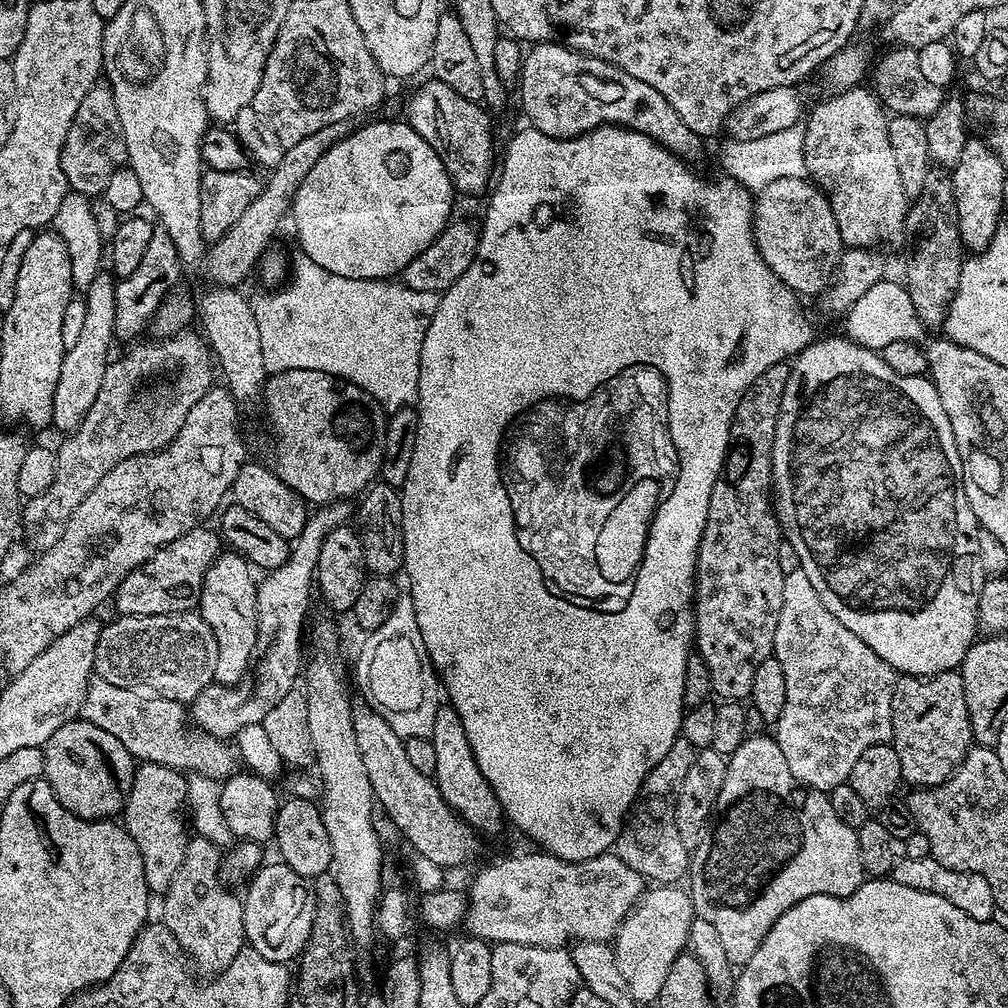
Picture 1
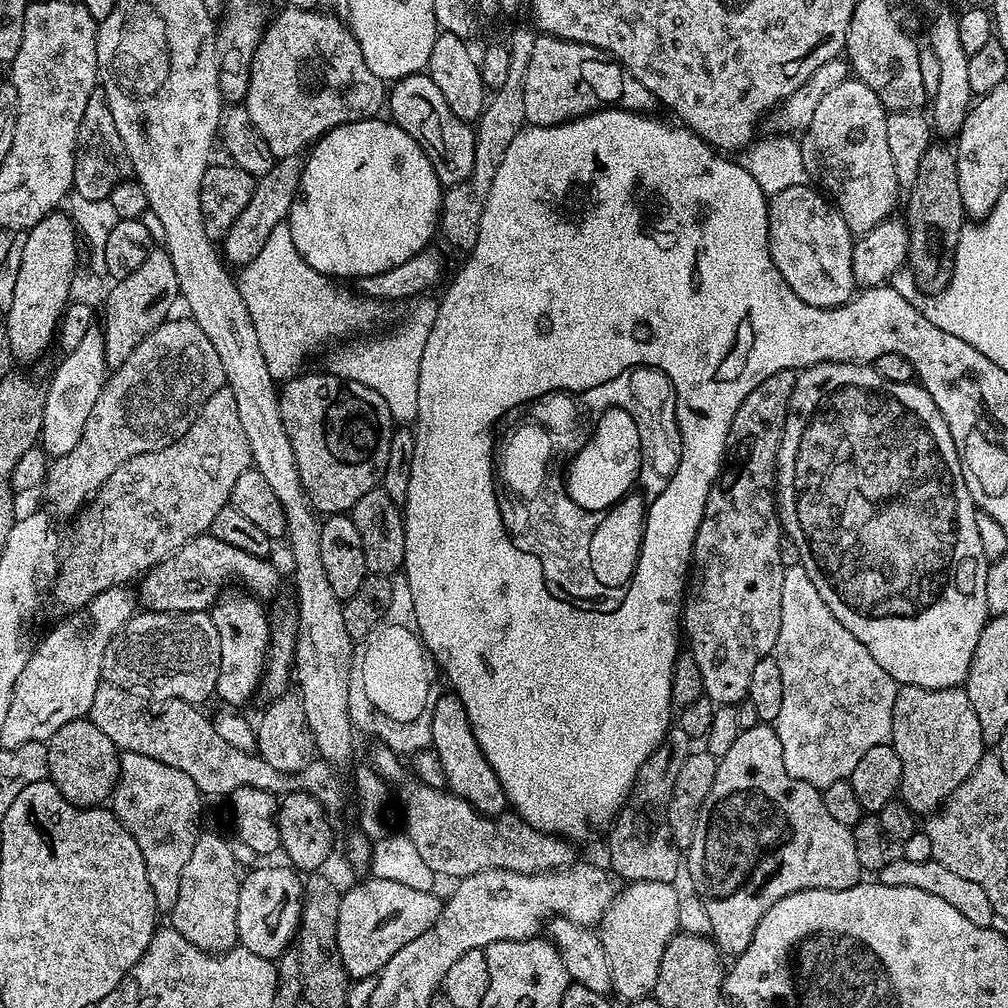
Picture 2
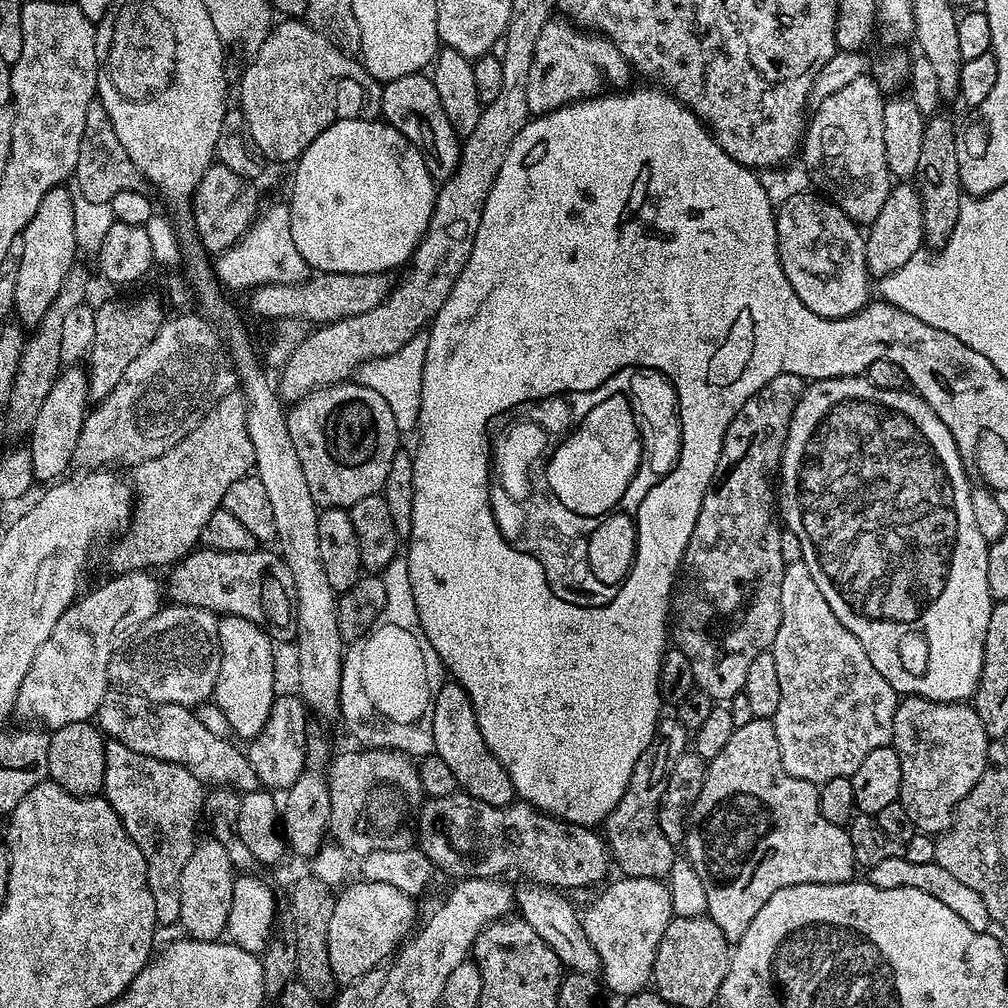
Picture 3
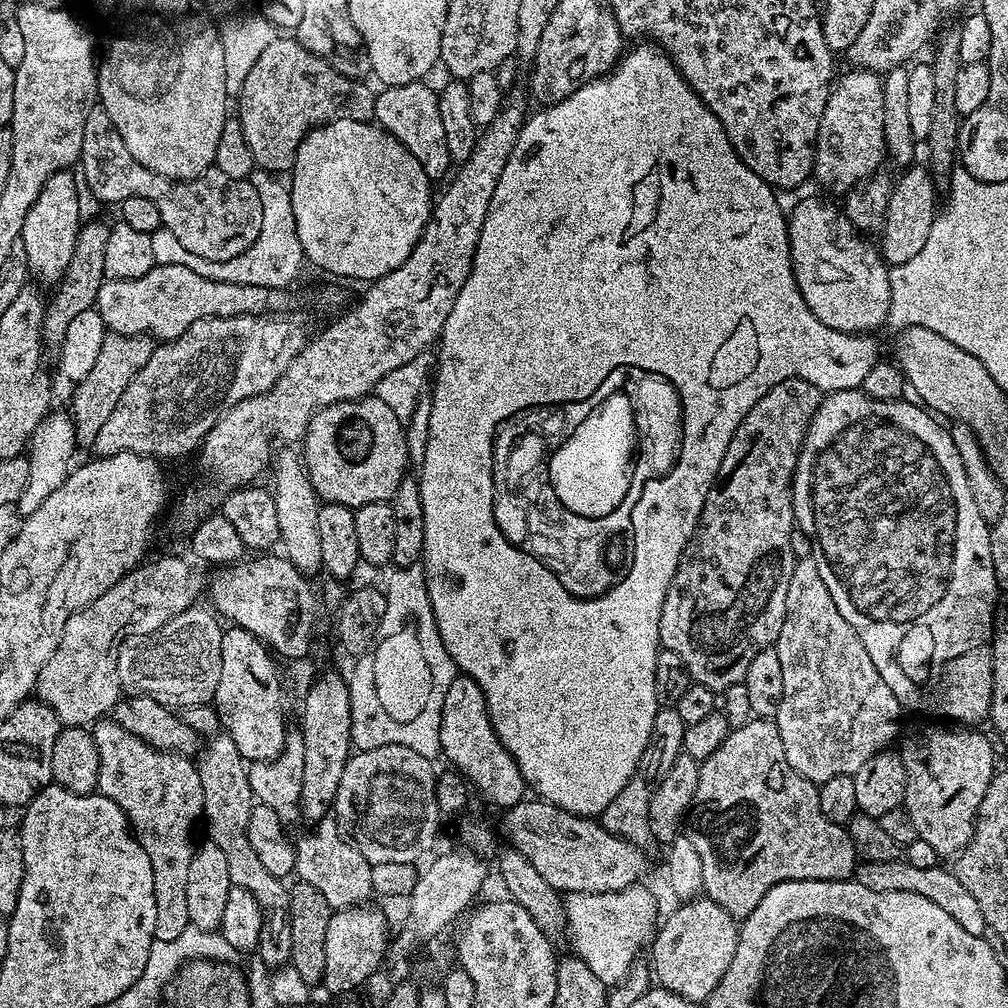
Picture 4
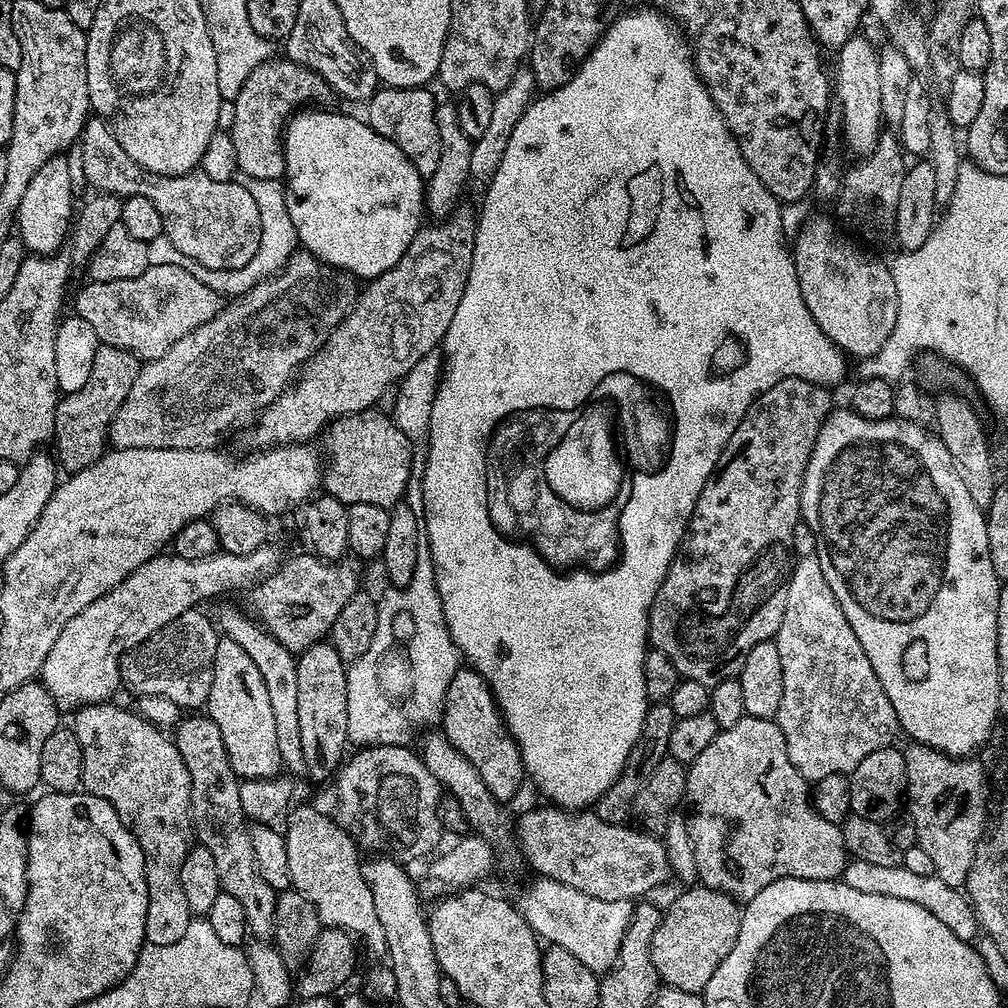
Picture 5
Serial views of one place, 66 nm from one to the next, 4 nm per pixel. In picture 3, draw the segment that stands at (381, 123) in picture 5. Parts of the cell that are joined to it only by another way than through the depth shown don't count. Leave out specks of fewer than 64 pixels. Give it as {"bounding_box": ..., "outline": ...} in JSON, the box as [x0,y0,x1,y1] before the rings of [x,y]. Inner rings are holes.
{"bounding_box":[380,75,462,182],"outline":[[[427,75],[403,76],[387,81],[380,93],[380,116],[420,151],[433,180],[443,182],[452,177],[460,165],[462,140],[450,126],[450,118],[446,118],[436,88]]]}

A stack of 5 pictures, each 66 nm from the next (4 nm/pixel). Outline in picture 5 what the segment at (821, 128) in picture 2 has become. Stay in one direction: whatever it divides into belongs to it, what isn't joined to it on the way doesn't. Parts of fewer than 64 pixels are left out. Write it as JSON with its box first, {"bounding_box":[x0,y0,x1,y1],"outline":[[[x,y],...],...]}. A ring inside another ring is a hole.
{"bounding_box":[834,34,882,157],"outline":[[[863,34],[851,36],[835,53],[836,56],[836,80],[834,76],[834,96],[840,99],[840,120],[844,123],[844,140],[852,152],[857,152],[857,157],[867,157],[868,153],[876,147],[876,141],[882,131],[882,94],[878,75],[878,62],[880,61],[878,50]]]}

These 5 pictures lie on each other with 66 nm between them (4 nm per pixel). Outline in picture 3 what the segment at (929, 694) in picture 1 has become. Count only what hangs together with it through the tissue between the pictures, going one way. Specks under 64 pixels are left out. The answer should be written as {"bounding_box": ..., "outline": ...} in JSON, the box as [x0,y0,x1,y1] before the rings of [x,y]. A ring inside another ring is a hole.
{"bounding_box":[890,696,990,834],"outline":[[[905,696],[894,710],[894,730],[890,745],[902,762],[902,786],[898,803],[906,810],[913,829],[929,834],[939,834],[951,827],[956,807],[974,790],[978,778],[988,771],[988,747],[990,741],[986,734],[986,726],[982,726],[982,718],[978,718],[975,707],[971,703],[934,702],[921,696]]]}

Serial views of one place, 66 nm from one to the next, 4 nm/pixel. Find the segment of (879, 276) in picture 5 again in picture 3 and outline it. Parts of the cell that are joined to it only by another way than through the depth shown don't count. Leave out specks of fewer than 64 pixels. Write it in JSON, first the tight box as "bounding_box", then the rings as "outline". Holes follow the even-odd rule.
{"bounding_box":[776,190,873,320],"outline":[[[812,190],[786,198],[776,208],[776,229],[782,270],[794,286],[794,294],[814,314],[837,320],[861,312],[869,304],[873,281],[866,266],[865,237],[831,199]]]}

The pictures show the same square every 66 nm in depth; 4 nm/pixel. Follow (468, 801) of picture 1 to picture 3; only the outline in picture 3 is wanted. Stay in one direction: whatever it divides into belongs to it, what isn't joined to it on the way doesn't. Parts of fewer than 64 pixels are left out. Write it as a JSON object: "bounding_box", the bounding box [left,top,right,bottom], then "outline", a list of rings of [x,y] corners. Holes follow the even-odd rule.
{"bounding_box":[432,682,517,808],"outline":[[[445,682],[432,700],[434,714],[434,752],[442,761],[450,766],[453,781],[468,795],[476,800],[486,802],[495,808],[504,808],[517,799],[514,782],[510,782],[510,774],[498,762],[498,758],[486,746],[486,738],[482,738],[482,730],[478,730],[478,718],[474,714],[474,706],[470,702],[470,694],[461,684]]]}

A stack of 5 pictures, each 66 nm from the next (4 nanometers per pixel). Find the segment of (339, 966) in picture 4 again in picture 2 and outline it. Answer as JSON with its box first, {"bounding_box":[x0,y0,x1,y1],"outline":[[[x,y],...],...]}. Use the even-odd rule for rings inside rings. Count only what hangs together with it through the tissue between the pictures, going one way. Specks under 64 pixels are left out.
{"bounding_box":[338,876,443,980],"outline":[[[370,876],[367,877],[368,880],[352,887],[347,891],[345,889],[343,894],[341,895],[339,902],[339,910],[338,910],[338,950],[339,956],[342,958],[343,966],[345,970],[348,972],[349,977],[351,979],[357,980],[362,977],[370,977],[379,975],[381,969],[384,968],[385,964],[388,963],[390,958],[394,956],[398,952],[398,950],[402,950],[403,946],[406,946],[406,943],[412,942],[414,938],[418,938],[419,934],[424,934],[426,930],[430,928],[438,920],[441,916],[441,910],[443,908],[443,899],[441,897],[437,897],[432,890],[415,890],[411,889],[410,886],[403,885],[402,882],[398,882],[396,879],[378,879],[376,877]]]}

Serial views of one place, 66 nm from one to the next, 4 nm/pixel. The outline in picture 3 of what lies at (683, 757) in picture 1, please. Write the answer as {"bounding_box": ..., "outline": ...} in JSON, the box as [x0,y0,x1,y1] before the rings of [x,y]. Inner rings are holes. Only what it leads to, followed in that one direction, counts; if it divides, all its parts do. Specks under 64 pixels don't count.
{"bounding_box":[602,758,678,880],"outline":[[[638,758],[634,762],[634,774],[630,774],[630,782],[614,810],[604,820],[602,835],[607,843],[611,859],[621,868],[624,876],[634,878],[650,878],[660,880],[667,877],[668,871],[678,859],[677,849],[662,834],[660,825],[660,804],[668,789],[670,778],[669,764],[662,764],[660,758]]]}

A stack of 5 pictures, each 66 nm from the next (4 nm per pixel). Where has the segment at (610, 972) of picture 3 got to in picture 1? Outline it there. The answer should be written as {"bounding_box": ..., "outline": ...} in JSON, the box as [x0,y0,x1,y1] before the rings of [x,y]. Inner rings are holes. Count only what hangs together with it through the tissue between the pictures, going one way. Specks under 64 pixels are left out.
{"bounding_box":[614,886,694,1005],"outline":[[[652,886],[636,901],[636,907],[628,913],[628,917],[622,921],[616,930],[614,947],[618,966],[626,978],[626,986],[630,986],[630,994],[637,1005],[655,1005],[658,994],[662,990],[662,982],[666,982],[666,974],[670,972],[670,966],[681,956],[688,947],[688,935],[694,919],[691,895],[680,886]]]}

